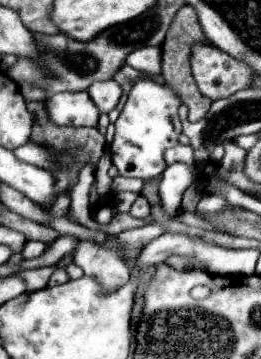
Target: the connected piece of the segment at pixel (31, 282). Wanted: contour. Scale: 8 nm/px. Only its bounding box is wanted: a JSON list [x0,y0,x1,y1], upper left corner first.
[17,266,56,292]

